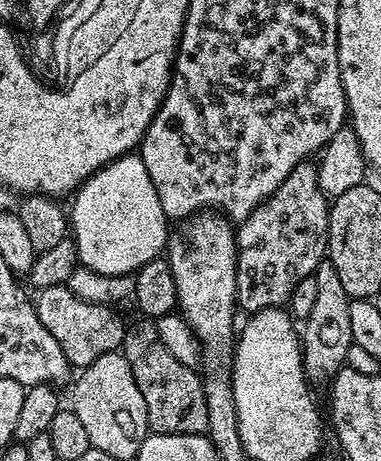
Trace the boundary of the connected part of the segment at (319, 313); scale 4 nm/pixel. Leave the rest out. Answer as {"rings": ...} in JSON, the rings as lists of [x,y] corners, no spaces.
{"rings":[[[322,262],[314,271],[314,276],[316,286],[320,289],[317,292],[312,313],[304,320],[304,330],[300,335],[302,369],[311,384],[322,382],[325,384],[333,380],[334,376],[342,370],[352,343],[352,328],[348,322],[348,305],[351,298],[348,293],[344,293],[344,284],[340,282],[340,277],[330,262]]]}

